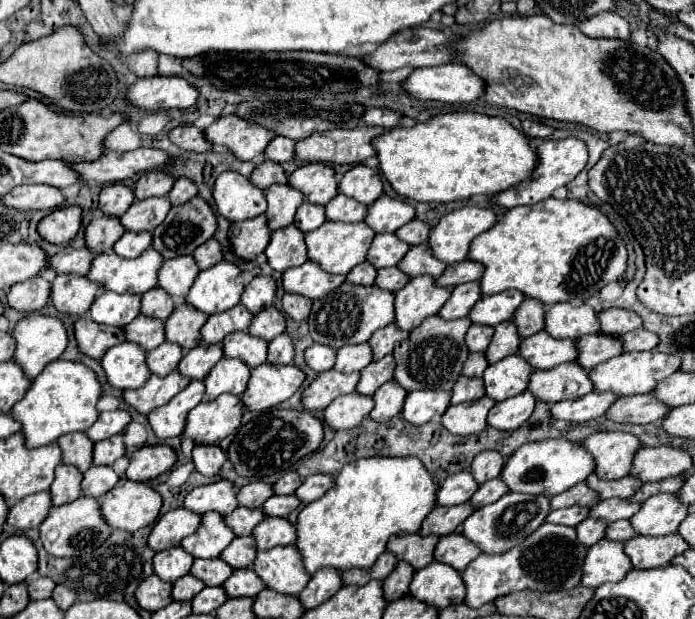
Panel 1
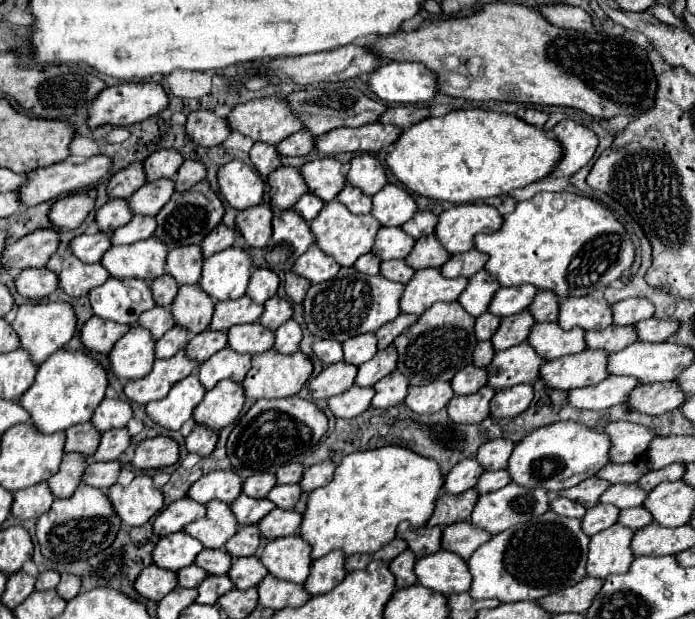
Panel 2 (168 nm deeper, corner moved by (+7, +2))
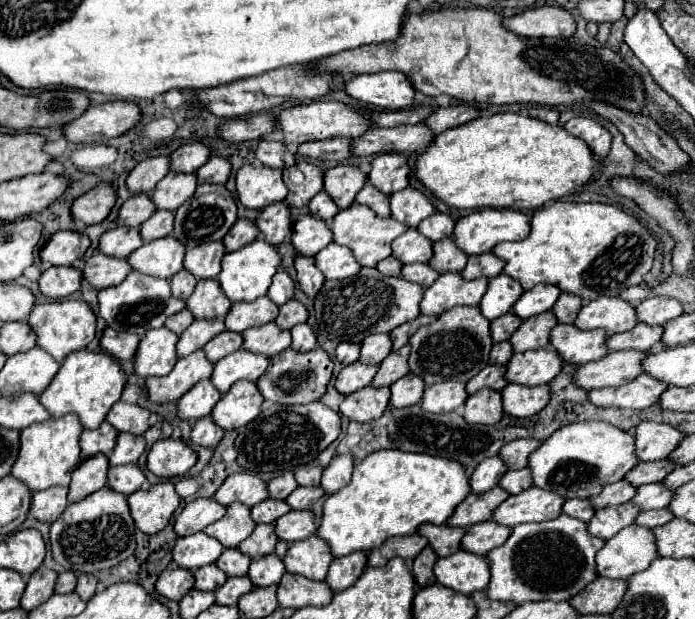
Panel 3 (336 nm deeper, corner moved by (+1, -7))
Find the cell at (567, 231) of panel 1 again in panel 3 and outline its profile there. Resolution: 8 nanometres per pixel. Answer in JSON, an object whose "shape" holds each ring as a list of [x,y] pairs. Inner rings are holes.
{"shape":[[[556,200],[552,206],[538,210],[532,216],[530,236],[520,242],[502,242],[494,246],[494,254],[506,260],[504,274],[520,280],[524,290],[534,288],[536,284],[554,284],[562,292],[570,292],[580,296],[584,302],[596,300],[598,296],[620,296],[620,292],[628,286],[642,284],[644,274],[650,272],[656,252],[656,238],[650,234],[646,226],[642,226],[634,216],[622,212],[612,204],[600,202],[568,202]]]}

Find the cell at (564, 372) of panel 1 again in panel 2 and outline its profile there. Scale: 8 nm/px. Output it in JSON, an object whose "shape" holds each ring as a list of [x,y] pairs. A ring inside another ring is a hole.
{"shape":[[[592,349],[556,361],[546,361],[540,367],[540,379],[544,385],[560,391],[596,385],[606,377],[606,353]]]}

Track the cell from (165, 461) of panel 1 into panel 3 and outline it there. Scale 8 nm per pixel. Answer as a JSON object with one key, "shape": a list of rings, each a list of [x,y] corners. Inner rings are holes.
{"shape":[[[164,438],[150,448],[148,470],[160,478],[176,478],[184,476],[196,464],[196,460],[196,452],[184,440]]]}

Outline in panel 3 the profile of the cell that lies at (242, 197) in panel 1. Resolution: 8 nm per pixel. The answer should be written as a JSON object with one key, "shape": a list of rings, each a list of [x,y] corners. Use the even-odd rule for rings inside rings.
{"shape":[[[246,164],[236,174],[238,198],[246,208],[266,208],[278,200],[284,200],[288,188],[282,180],[282,170],[270,166]]]}

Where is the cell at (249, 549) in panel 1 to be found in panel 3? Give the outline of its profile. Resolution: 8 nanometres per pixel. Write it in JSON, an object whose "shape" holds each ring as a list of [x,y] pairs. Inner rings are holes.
{"shape":[[[258,524],[252,536],[248,536],[244,542],[240,542],[238,550],[256,558],[262,558],[266,554],[272,554],[276,548],[278,536],[274,532],[274,524]]]}

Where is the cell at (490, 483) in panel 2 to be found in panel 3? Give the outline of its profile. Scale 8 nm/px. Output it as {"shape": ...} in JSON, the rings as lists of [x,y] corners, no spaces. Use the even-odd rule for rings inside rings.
{"shape":[[[524,468],[524,470],[510,470],[502,476],[500,480],[500,486],[510,492],[510,494],[518,494],[526,488],[532,486],[532,476],[530,476],[530,468]]]}

